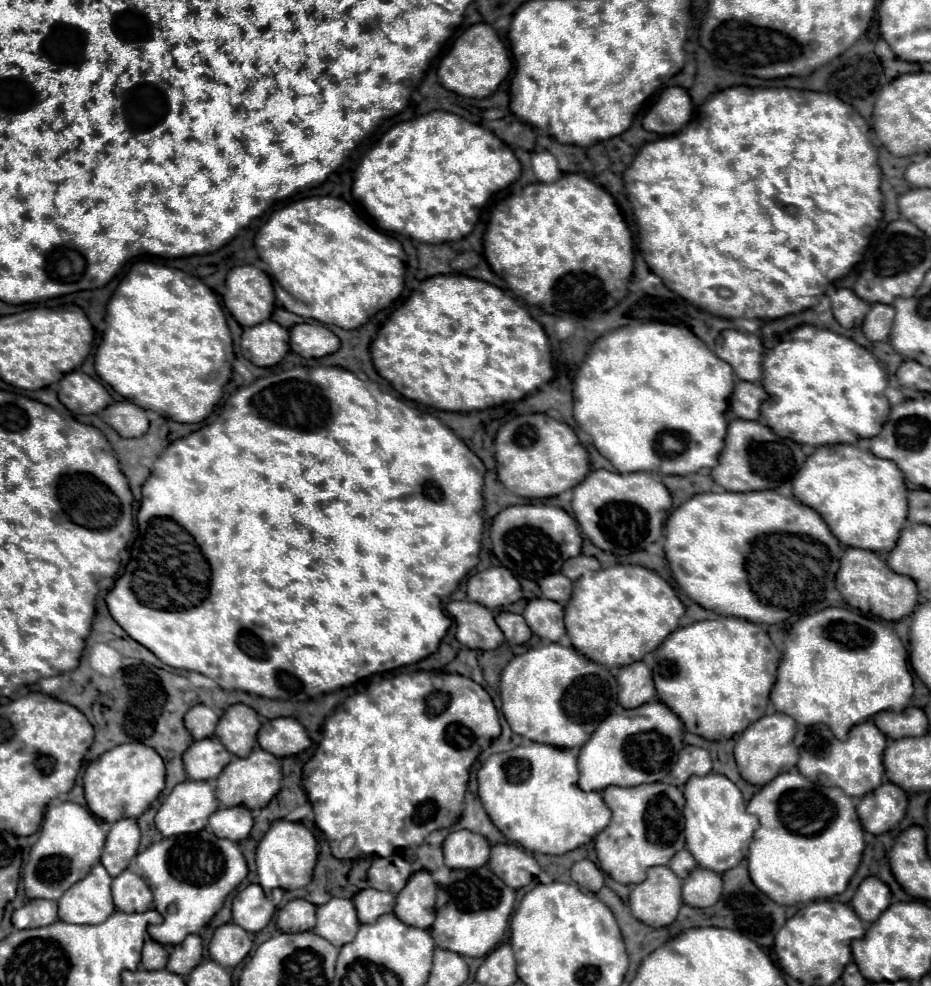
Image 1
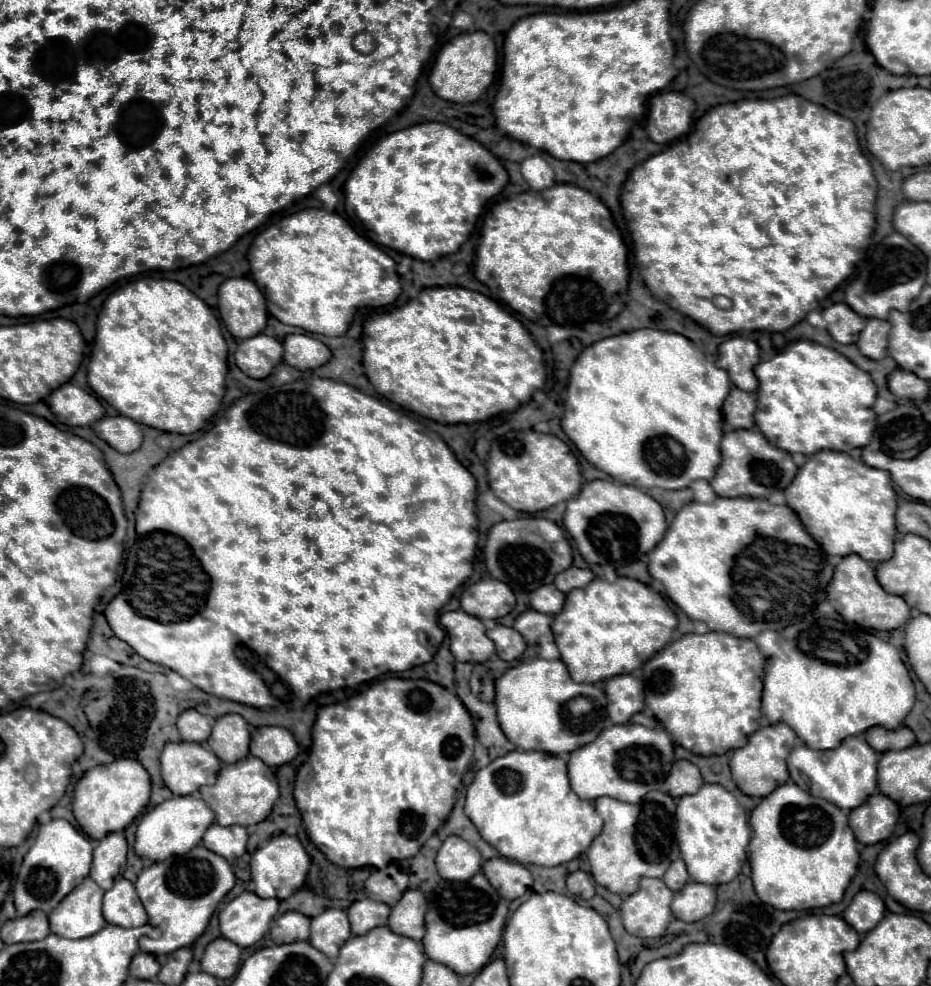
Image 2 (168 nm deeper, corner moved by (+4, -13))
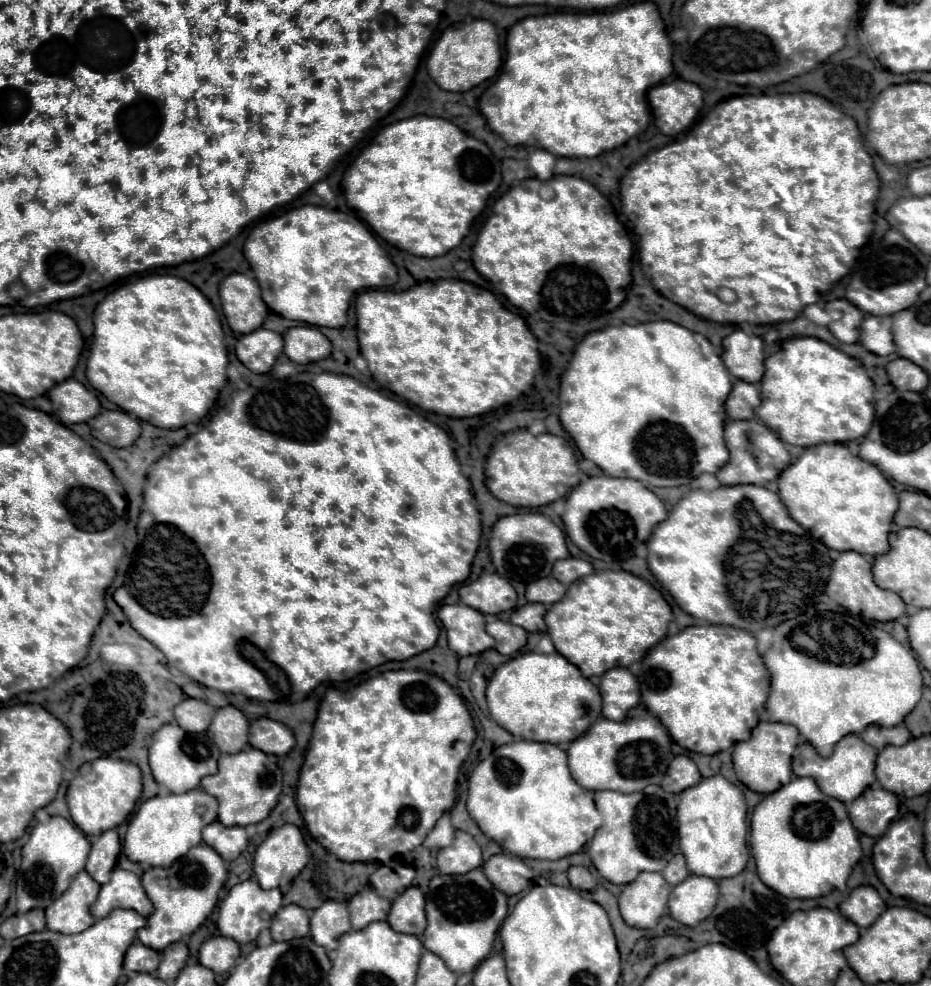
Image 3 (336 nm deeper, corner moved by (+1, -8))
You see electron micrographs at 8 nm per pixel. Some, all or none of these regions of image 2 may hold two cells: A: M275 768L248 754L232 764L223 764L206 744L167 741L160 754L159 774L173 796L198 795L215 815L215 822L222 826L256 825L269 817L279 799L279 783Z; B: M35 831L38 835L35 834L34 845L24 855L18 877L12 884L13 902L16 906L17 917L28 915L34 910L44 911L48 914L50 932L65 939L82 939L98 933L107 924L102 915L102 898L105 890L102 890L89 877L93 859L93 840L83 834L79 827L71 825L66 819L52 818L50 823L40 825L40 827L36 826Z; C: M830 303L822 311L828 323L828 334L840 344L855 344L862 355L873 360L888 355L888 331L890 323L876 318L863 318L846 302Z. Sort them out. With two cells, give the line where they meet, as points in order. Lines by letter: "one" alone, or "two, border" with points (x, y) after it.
A: two, border (222, 763), (215, 781), (212, 784), (203, 785), (197, 793)
B: two, border (88, 877), (86, 876), (49, 914)
C: two, border (865, 318), (864, 326), (858, 333), (856, 343)

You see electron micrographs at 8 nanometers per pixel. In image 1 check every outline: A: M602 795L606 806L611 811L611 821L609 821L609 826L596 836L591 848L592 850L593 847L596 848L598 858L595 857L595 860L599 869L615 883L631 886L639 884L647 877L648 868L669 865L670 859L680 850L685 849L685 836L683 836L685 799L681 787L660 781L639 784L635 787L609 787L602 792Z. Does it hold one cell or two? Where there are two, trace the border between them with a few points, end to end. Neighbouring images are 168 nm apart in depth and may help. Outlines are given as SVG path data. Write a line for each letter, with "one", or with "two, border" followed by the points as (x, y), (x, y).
A: one

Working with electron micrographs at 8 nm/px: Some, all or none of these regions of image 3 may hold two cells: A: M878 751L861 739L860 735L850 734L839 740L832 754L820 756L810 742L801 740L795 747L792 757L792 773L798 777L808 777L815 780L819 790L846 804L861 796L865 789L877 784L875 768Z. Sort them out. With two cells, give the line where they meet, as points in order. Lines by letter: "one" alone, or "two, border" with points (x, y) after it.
A: one

